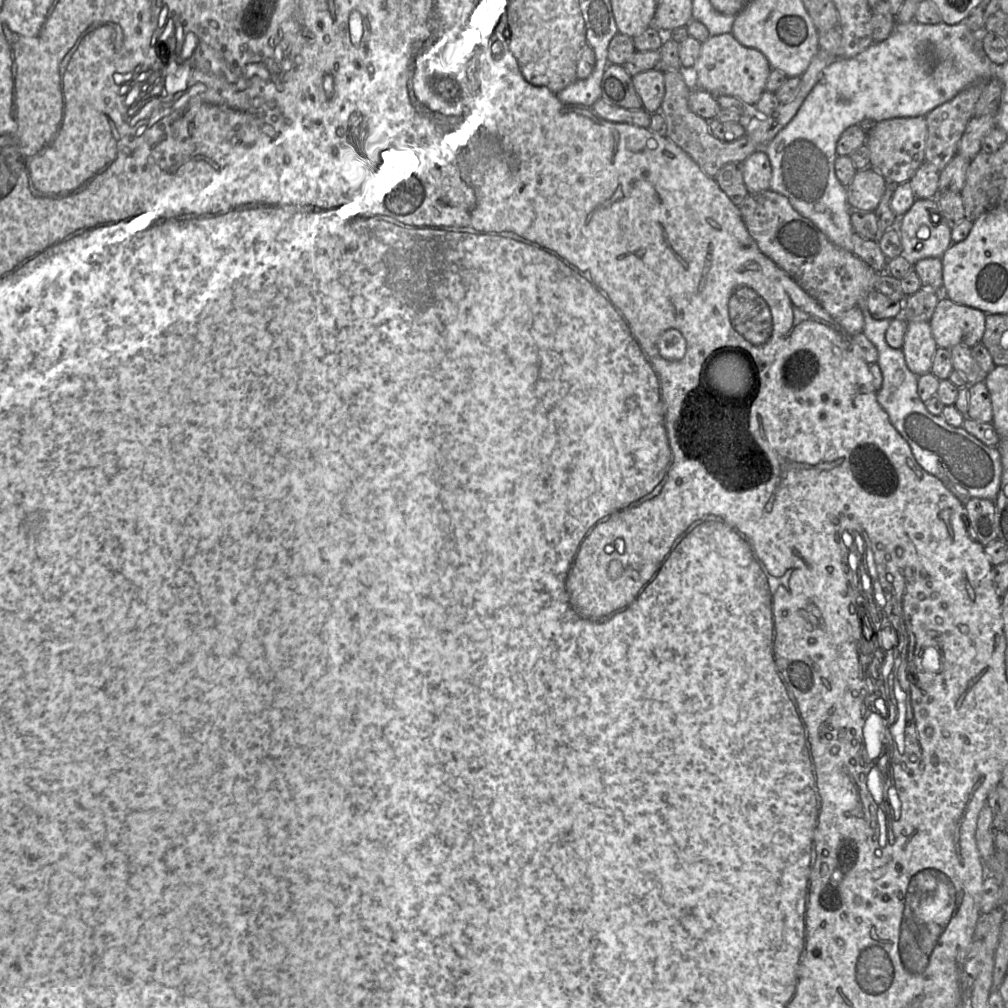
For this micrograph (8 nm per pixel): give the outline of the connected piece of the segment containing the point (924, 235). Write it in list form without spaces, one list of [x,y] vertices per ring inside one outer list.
[[[917,198],[910,209],[902,216],[899,216],[897,229],[903,246],[902,255],[912,265],[924,258],[941,258],[953,243],[951,239],[952,228],[947,224],[935,198]]]

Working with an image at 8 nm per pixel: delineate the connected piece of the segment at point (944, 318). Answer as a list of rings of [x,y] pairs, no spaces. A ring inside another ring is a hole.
[[[941,295],[929,323],[939,348],[952,349],[957,345],[972,348],[981,343],[985,317],[982,310],[957,304]]]

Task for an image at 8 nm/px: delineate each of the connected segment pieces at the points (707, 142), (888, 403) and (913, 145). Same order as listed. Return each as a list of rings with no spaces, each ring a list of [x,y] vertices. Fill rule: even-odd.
[[[664,71],[665,92],[661,102],[660,112],[663,114],[666,122],[665,136],[685,151],[707,176],[713,178],[725,164],[743,162],[759,146],[747,135],[743,135],[733,141],[721,141],[713,136],[708,128],[707,120],[689,109],[688,98],[693,86],[691,77],[686,71]]]
[[[867,297],[859,299],[857,306],[864,317],[863,333],[878,351],[877,364],[883,376],[877,401],[886,411],[895,429],[909,444],[918,464],[936,477],[963,505],[971,498],[989,499],[994,502],[998,495],[1002,463],[998,447],[989,447],[968,433],[964,428],[954,427],[942,415],[933,415],[925,407],[917,393],[918,377],[906,365],[902,349],[894,349],[885,339],[892,319],[874,319],[867,306]]]
[[[924,116],[899,117],[875,122],[867,131],[865,145],[870,152],[870,167],[880,172],[888,184],[908,182],[925,162],[927,124]]]

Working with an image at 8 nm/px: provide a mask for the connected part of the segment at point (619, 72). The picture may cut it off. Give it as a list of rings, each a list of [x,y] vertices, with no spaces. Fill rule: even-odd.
[[[608,63],[601,82],[601,98],[627,109],[641,109],[642,101],[635,91],[632,76],[620,64]]]

